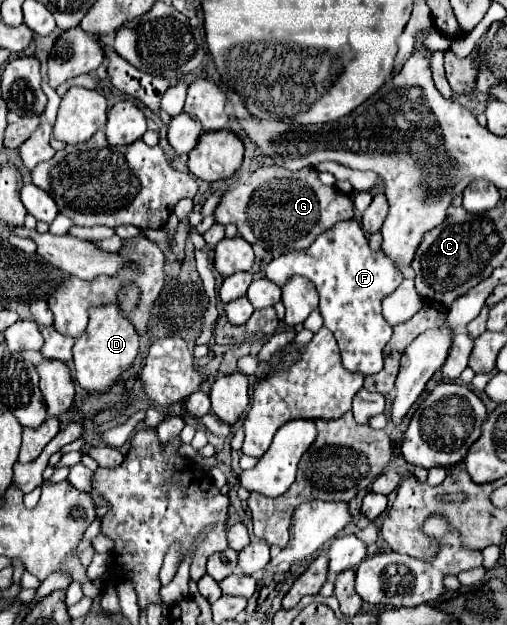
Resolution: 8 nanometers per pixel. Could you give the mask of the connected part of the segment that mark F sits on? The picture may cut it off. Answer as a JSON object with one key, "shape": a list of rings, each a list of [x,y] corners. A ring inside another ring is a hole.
{"shape":[[[354,219],[336,223],[304,251],[284,253],[272,259],[264,273],[280,287],[292,275],[308,277],[318,289],[324,327],[328,327],[338,341],[344,369],[362,375],[382,371],[382,349],[392,335],[392,327],[382,315],[382,299],[388,297],[404,277],[384,253],[370,249],[362,227]]]}

